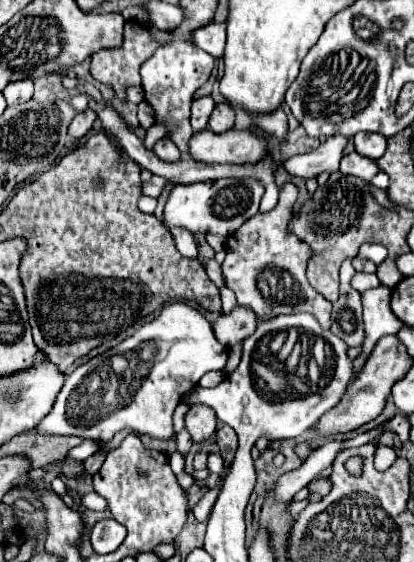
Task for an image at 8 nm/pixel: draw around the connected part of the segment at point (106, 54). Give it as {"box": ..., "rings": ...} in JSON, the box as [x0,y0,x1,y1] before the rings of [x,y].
{"box":[90,20,160,102],"rings":[[[128,20],[124,24],[124,40],[118,48],[102,48],[92,56],[92,64],[90,64],[90,74],[110,86],[114,90],[114,94],[126,102],[126,88],[130,86],[140,86],[140,66],[146,62],[146,58],[150,58],[150,54],[154,54],[154,50],[160,44],[156,42],[156,38],[150,34],[146,22],[136,22],[136,20]]]}

